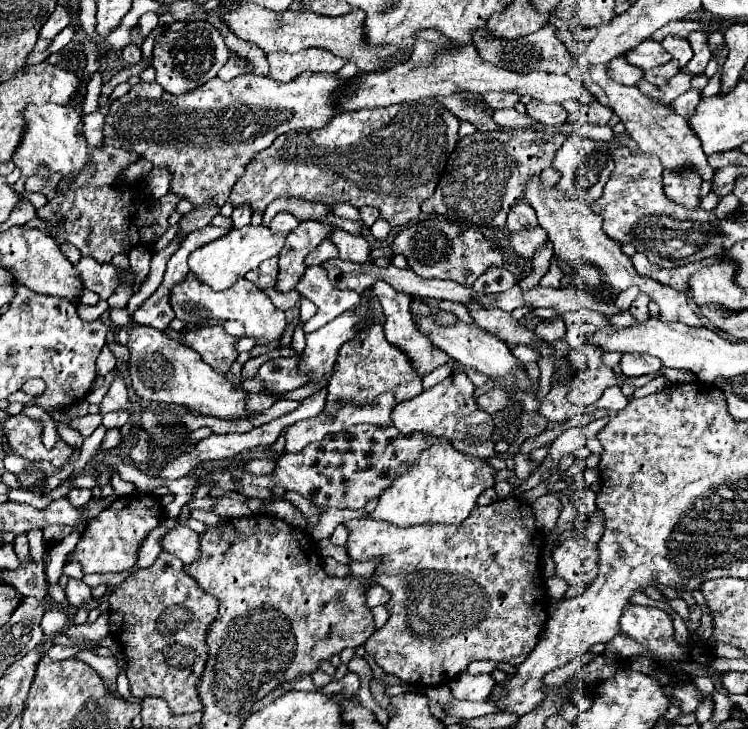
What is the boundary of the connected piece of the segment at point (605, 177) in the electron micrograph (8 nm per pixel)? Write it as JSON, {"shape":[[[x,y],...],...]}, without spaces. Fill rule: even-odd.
{"shape":[[[573,135],[557,151],[553,169],[561,173],[561,179],[555,185],[557,191],[563,191],[567,197],[587,199],[587,203],[591,203],[603,195],[603,187],[609,181],[609,175],[613,171],[613,159],[603,143],[597,143],[597,141],[581,137],[581,135]]]}

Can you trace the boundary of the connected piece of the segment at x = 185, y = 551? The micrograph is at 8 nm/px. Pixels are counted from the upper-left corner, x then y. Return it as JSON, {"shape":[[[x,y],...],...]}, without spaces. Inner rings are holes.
{"shape":[[[177,523],[171,531],[167,531],[161,537],[159,543],[163,551],[173,553],[183,563],[191,563],[199,559],[199,535],[189,527],[183,527]]]}

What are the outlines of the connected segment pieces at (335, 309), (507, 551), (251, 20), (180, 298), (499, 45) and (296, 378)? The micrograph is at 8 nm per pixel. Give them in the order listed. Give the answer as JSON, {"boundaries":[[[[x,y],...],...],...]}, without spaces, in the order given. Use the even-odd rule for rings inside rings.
{"boundaries":[[[[307,267],[303,279],[297,285],[297,291],[317,305],[317,313],[303,326],[306,334],[321,328],[339,313],[359,303],[359,295],[355,291],[335,289],[329,283],[323,267]]],[[[513,497],[499,499],[487,507],[475,507],[459,527],[415,525],[403,529],[371,517],[351,519],[343,525],[349,531],[349,557],[353,561],[377,559],[373,577],[377,585],[385,587],[391,595],[385,605],[389,611],[387,623],[365,643],[367,655],[371,655],[385,673],[393,673],[411,685],[421,683],[433,687],[453,679],[475,659],[519,665],[537,645],[549,617],[549,599],[545,595],[545,583],[539,579],[541,541],[531,505]]],[[[243,3],[239,7],[227,7],[227,13],[221,9],[221,19],[229,25],[229,29],[243,41],[259,45],[265,53],[271,51],[287,51],[297,53],[305,47],[323,47],[329,49],[333,55],[339,55],[359,67],[359,71],[381,71],[381,59],[387,53],[395,53],[397,49],[369,49],[365,45],[363,35],[363,21],[365,12],[357,10],[343,16],[329,17],[309,13],[309,11],[287,11],[287,13],[273,13],[263,9],[255,3]]],[[[189,273],[181,285],[171,289],[171,305],[175,317],[187,325],[209,325],[209,323],[221,323],[225,319],[235,319],[245,327],[245,337],[255,339],[255,345],[279,347],[283,331],[287,327],[285,313],[279,311],[271,303],[271,299],[247,279],[239,279],[235,285],[231,285],[225,291],[213,291],[211,287],[207,287],[205,283],[201,283],[197,277]]],[[[549,23],[545,27],[541,27],[535,33],[529,33],[525,37],[519,37],[517,41],[495,41],[487,29],[479,29],[479,33],[475,33],[473,37],[473,45],[477,47],[479,55],[489,61],[495,63],[503,69],[511,69],[517,73],[529,73],[529,71],[545,71],[545,73],[569,73],[575,67],[575,59],[571,57],[571,53],[567,51],[567,47],[557,39],[555,35],[555,27]]],[[[299,357],[269,359],[259,367],[257,379],[263,383],[263,389],[273,395],[297,389],[307,383],[307,377],[297,373],[297,363]]]]}

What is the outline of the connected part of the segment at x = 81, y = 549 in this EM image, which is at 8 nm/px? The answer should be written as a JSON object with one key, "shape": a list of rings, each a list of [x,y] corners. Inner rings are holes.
{"shape":[[[135,491],[131,495],[119,497],[111,507],[87,521],[77,547],[69,553],[69,563],[79,563],[83,573],[121,573],[131,569],[137,561],[139,543],[153,527],[157,527],[159,517],[163,515],[165,511],[161,501],[149,493]]]}

